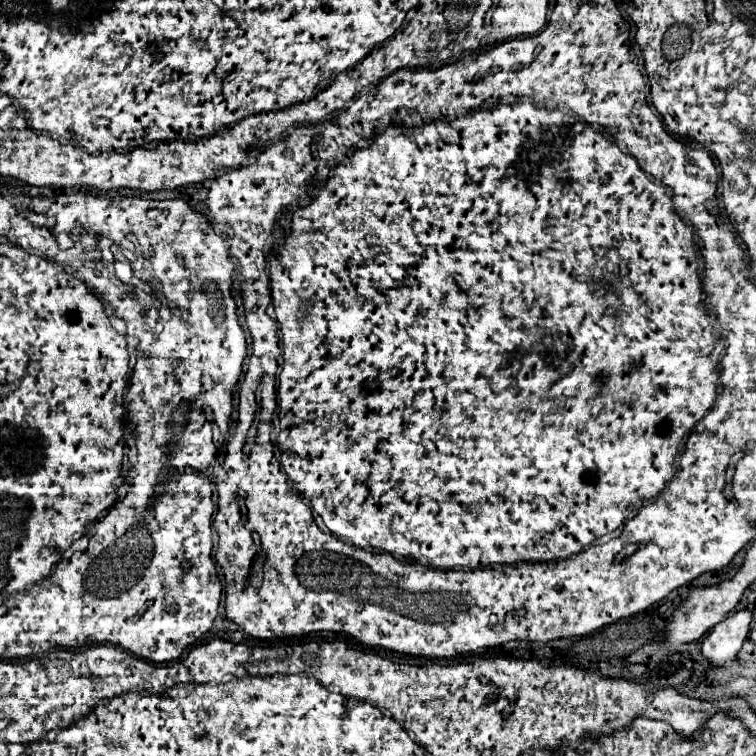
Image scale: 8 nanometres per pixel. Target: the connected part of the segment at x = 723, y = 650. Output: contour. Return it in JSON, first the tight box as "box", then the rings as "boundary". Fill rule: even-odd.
{"box":[701,610,751,666],"boundary":[[[739,610],[731,612],[725,620],[709,630],[701,644],[701,654],[709,660],[711,666],[723,666],[727,662],[737,660],[737,654],[749,634],[751,612]]]}

